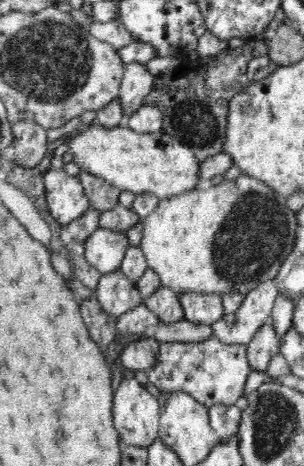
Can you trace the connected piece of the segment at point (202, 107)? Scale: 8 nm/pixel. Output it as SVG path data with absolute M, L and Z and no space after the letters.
M259 35L246 40L242 48L228 48L215 56L184 60L174 70L164 69L154 76L151 92L145 104L161 109L162 132L175 137L188 146L199 163L222 152L225 129L227 128L227 102L239 90L247 86L245 68L254 57L267 55L265 42L259 44Z

